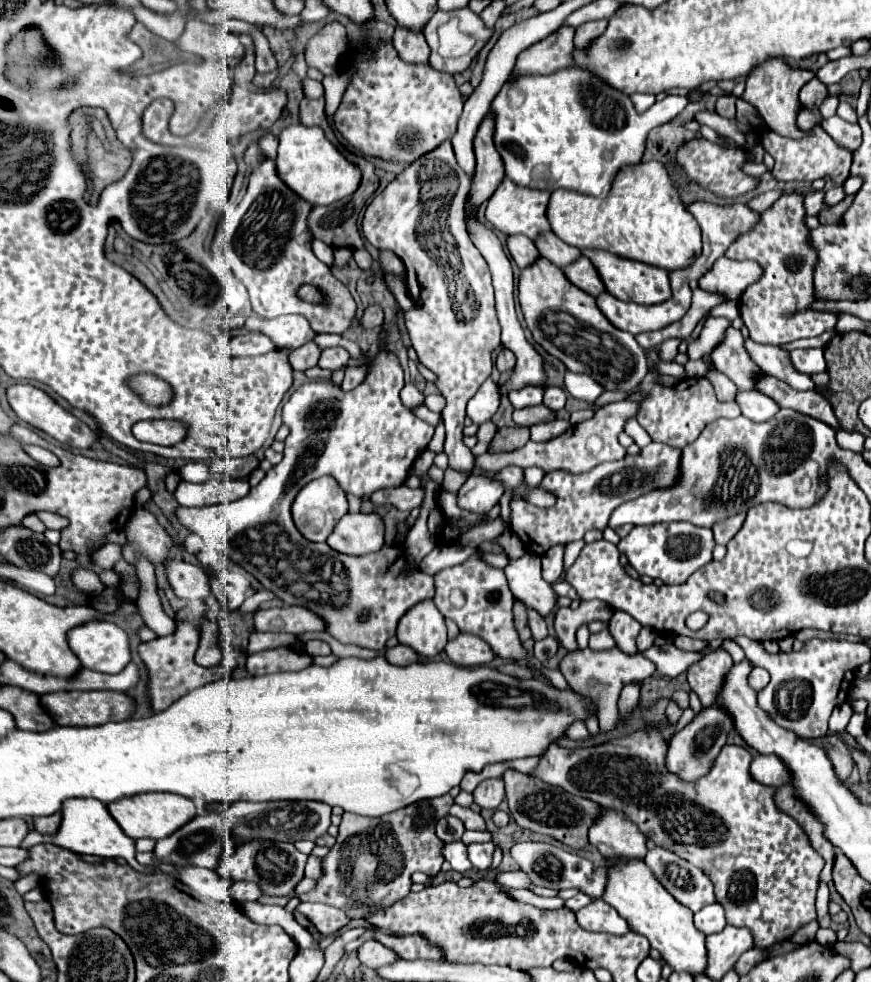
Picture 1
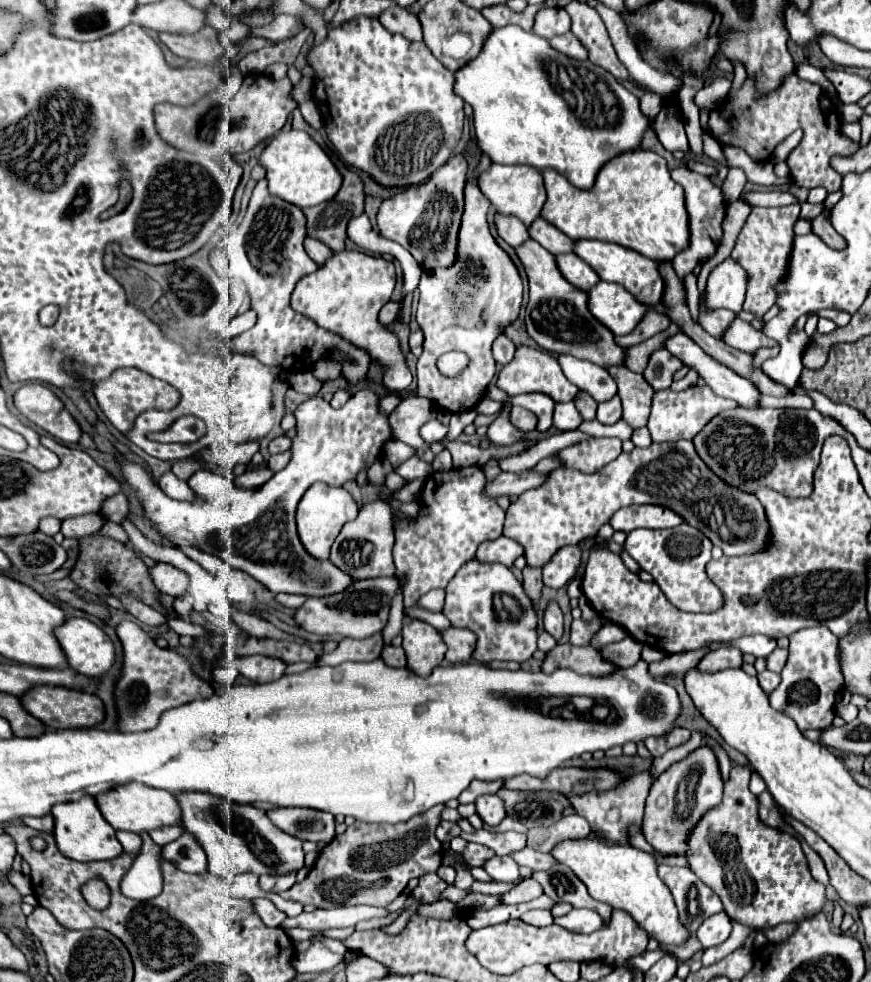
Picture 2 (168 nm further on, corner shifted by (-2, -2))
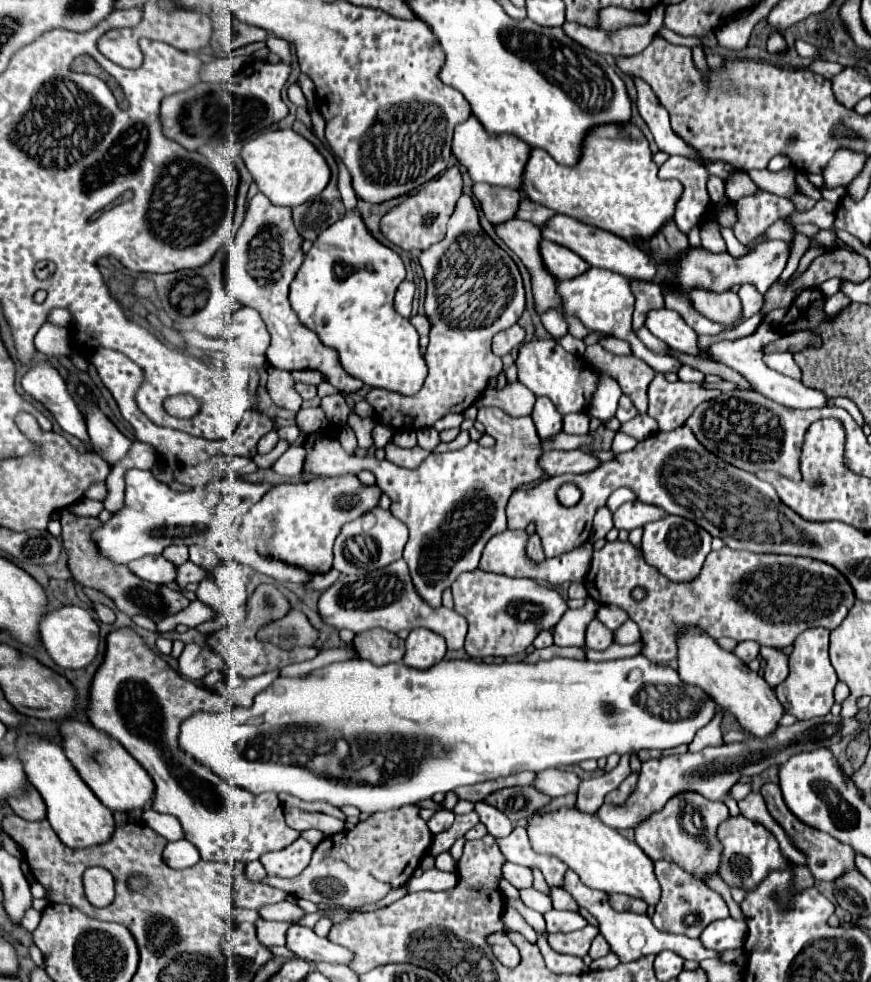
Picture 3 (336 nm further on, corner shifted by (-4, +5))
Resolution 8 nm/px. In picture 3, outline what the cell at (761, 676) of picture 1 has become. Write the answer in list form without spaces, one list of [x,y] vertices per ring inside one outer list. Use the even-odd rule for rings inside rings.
[[[760,647],[760,655],[766,659],[764,679],[770,687],[780,685],[788,675],[788,657],[772,647]]]

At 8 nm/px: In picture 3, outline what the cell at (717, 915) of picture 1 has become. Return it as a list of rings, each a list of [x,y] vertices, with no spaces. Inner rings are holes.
[[[726,917],[722,921],[712,921],[700,935],[700,941],[706,949],[724,951],[742,947],[746,939],[746,923]]]

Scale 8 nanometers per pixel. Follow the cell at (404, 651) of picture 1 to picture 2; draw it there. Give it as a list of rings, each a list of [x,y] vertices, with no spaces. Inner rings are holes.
[[[384,646],[380,658],[384,660],[386,666],[394,666],[394,668],[406,666],[406,654],[404,654],[404,650],[398,648],[398,646]]]

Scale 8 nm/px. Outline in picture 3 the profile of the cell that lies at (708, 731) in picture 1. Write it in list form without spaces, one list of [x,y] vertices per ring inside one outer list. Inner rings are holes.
[[[678,793],[678,797],[670,797],[650,821],[642,821],[642,825],[636,827],[636,843],[652,861],[674,861],[686,871],[704,877],[718,869],[722,845],[716,839],[716,827],[724,819],[728,819],[724,801],[706,801],[706,797],[698,797],[698,793]]]

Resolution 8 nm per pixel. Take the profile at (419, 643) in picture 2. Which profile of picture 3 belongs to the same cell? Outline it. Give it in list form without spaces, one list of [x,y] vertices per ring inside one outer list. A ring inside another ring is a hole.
[[[412,629],[406,639],[404,663],[414,669],[430,669],[446,655],[446,641],[430,629]]]

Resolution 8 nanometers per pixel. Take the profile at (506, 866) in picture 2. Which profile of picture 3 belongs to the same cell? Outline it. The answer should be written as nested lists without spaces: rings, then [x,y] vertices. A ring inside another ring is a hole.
[[[506,861],[502,865],[502,877],[508,879],[516,889],[522,889],[522,887],[530,887],[532,885],[532,871],[526,869],[524,865],[514,865],[510,861]]]

